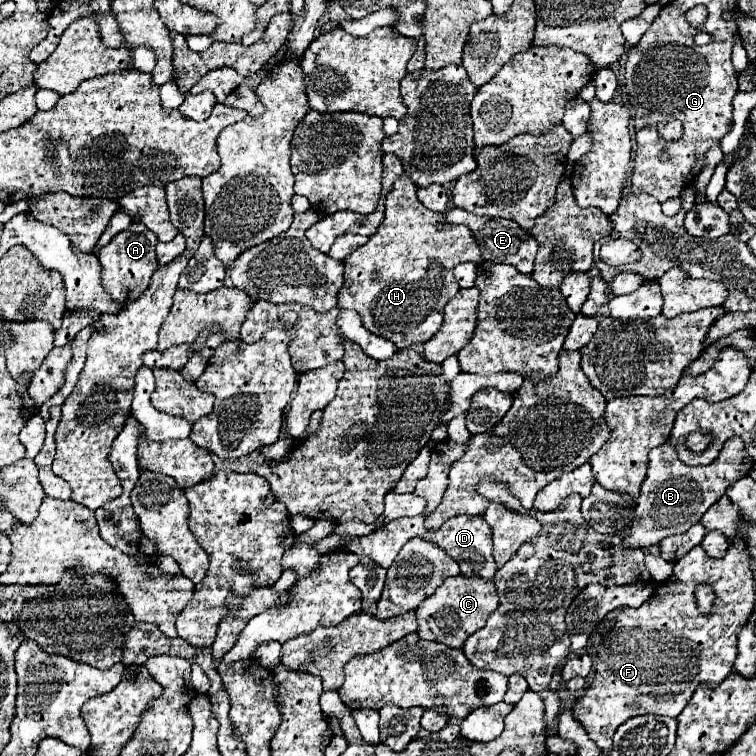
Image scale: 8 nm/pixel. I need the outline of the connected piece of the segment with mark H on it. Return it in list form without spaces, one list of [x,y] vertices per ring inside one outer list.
[[[404,174],[394,182],[394,190],[386,196],[386,218],[376,234],[372,234],[368,242],[358,248],[358,252],[344,258],[344,286],[338,294],[338,306],[356,310],[362,316],[364,328],[392,340],[398,350],[410,348],[418,342],[428,342],[440,330],[444,322],[442,310],[460,290],[452,274],[454,266],[460,262],[480,262],[480,250],[472,232],[460,224],[446,224],[440,228],[442,216],[442,212],[422,206],[416,196],[416,186],[412,186],[412,180]]]

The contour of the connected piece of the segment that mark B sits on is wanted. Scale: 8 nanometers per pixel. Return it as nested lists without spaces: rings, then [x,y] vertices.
[[[732,436],[724,448],[720,450],[718,458],[700,468],[692,468],[684,462],[680,462],[676,448],[668,442],[654,450],[650,450],[650,462],[648,462],[648,474],[642,482],[638,506],[636,506],[636,522],[632,522],[632,530],[624,534],[624,548],[640,548],[646,550],[652,544],[662,542],[664,538],[672,534],[682,534],[688,528],[692,528],[696,522],[700,522],[702,514],[726,492],[726,488],[744,478],[752,468],[752,458],[748,456],[744,448],[744,440],[740,436]]]

